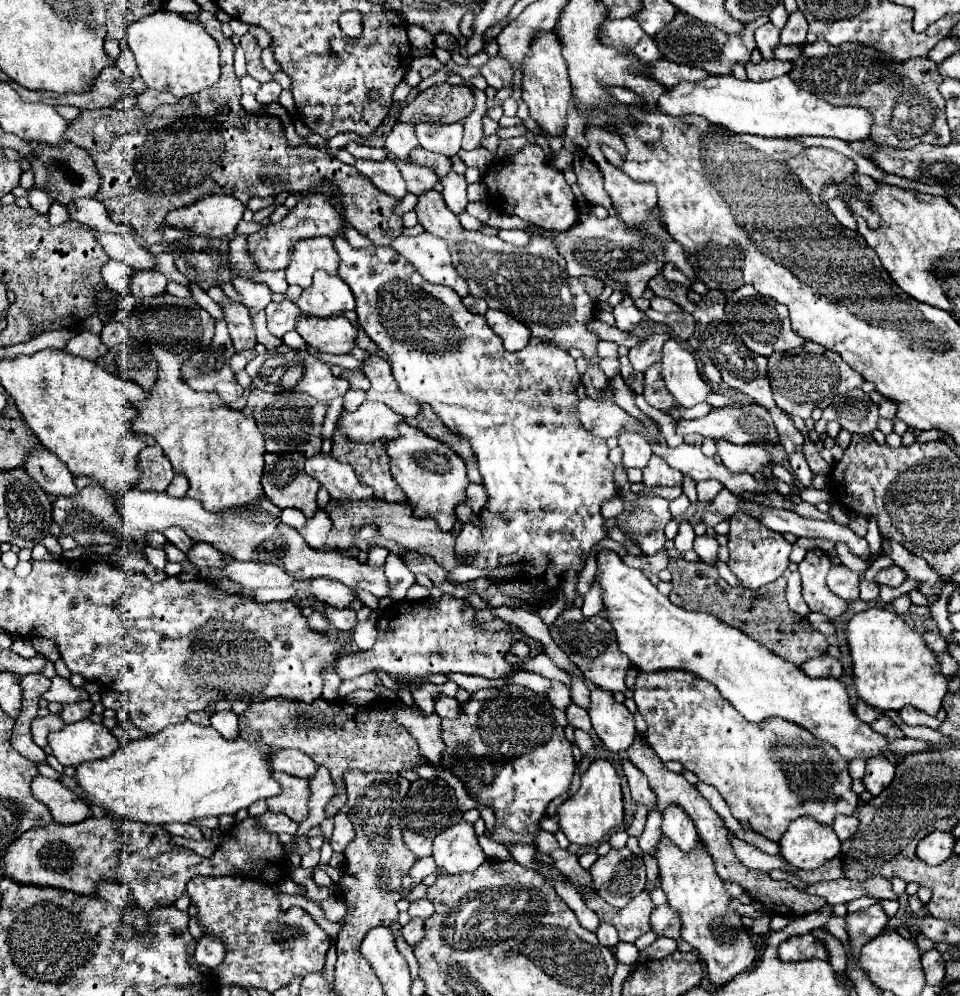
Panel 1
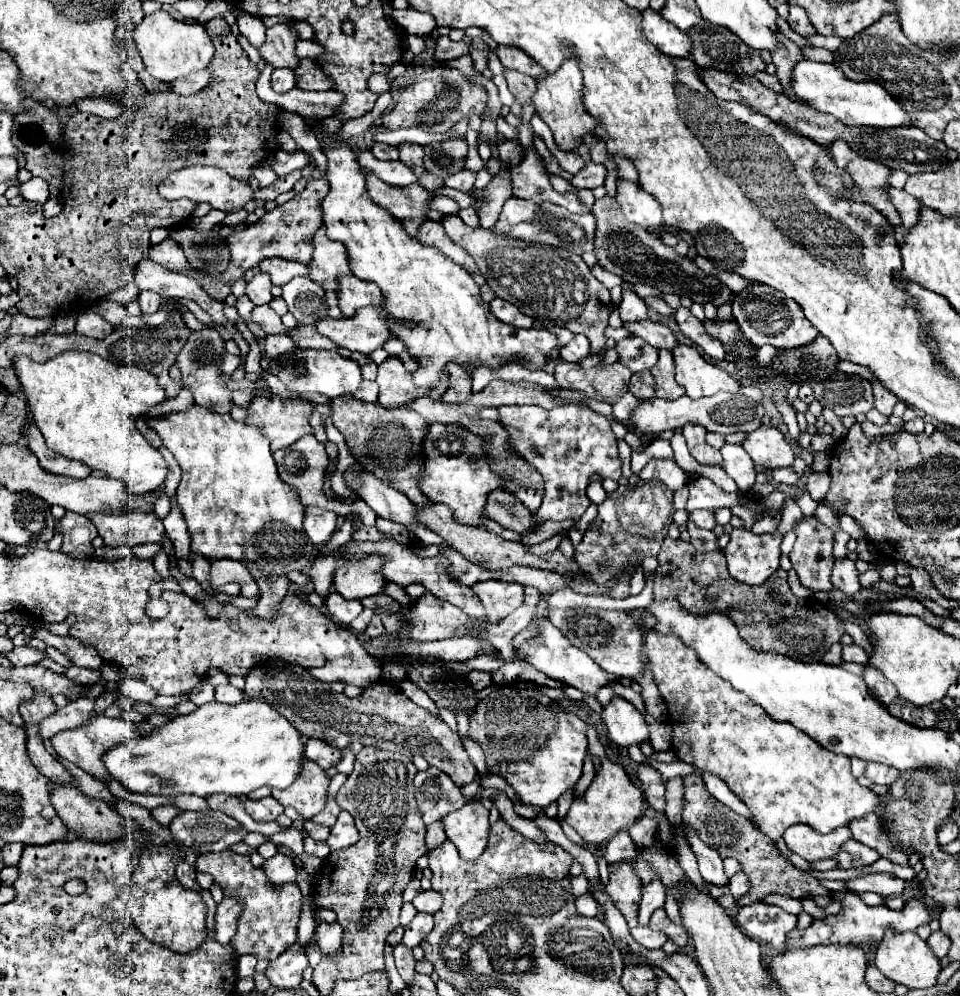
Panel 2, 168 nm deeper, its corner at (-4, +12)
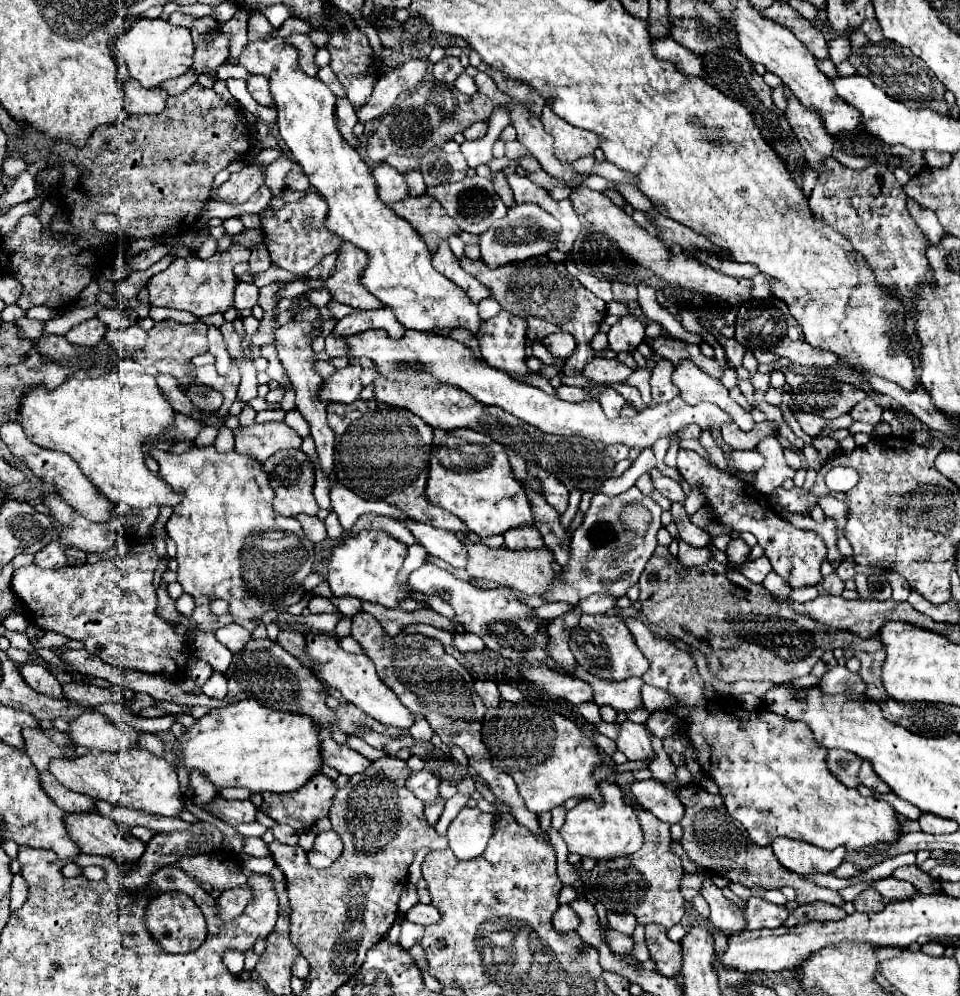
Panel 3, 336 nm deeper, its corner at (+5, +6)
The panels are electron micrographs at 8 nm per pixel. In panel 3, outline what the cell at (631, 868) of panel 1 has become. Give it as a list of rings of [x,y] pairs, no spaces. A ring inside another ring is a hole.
[[[609,912],[607,918],[609,918],[609,926],[613,930],[619,930],[623,934],[633,936],[633,932],[637,928],[637,920],[631,914],[615,914],[615,912]]]

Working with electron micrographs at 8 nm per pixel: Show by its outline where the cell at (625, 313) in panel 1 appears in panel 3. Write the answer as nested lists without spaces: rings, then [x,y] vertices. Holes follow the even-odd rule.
[[[621,318],[609,330],[609,348],[613,352],[633,352],[645,338],[645,326],[637,318]]]

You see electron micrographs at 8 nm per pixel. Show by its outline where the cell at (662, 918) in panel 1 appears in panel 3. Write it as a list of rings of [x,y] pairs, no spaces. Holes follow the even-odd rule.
[[[657,924],[645,926],[645,938],[649,956],[655,962],[659,974],[667,978],[677,978],[681,970],[681,946],[679,942],[671,942],[667,938],[667,930]]]

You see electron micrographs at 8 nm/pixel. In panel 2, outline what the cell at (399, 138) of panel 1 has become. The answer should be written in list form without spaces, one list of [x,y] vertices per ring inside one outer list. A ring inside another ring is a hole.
[[[400,142],[398,144],[398,150],[400,150],[400,160],[412,168],[412,172],[416,176],[420,176],[424,172],[424,166],[422,166],[422,156],[424,156],[424,150],[420,144],[414,144],[414,142]]]

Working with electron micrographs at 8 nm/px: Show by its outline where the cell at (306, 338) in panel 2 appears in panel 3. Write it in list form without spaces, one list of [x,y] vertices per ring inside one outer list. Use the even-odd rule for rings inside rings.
[[[331,334],[331,336],[325,338],[325,354],[331,356],[331,358],[337,358],[337,356],[349,358],[349,354],[345,350],[345,342],[341,338],[337,338],[335,334]]]

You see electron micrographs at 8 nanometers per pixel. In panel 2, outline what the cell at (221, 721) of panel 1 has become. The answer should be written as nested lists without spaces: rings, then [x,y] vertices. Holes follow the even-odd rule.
[[[232,684],[228,686],[218,686],[216,688],[216,702],[224,702],[224,704],[236,704],[236,702],[242,702],[244,700],[244,694],[234,688]]]

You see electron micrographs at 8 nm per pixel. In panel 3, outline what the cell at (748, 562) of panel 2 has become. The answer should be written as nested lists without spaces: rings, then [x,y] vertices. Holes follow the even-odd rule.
[[[739,538],[739,540],[731,540],[729,548],[725,550],[727,552],[727,558],[729,562],[741,566],[743,562],[747,562],[747,556],[749,556],[749,546]]]

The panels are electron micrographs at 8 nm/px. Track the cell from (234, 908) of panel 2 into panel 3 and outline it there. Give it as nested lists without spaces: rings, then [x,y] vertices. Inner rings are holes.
[[[249,884],[221,892],[221,896],[219,896],[219,918],[221,918],[221,922],[229,922],[235,916],[239,916],[245,910],[245,906],[253,900],[255,900],[255,892]]]

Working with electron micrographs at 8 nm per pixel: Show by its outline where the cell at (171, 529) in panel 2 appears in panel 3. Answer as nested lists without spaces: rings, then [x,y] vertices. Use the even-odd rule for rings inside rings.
[[[183,594],[177,602],[177,610],[179,610],[179,614],[183,614],[183,616],[191,616],[193,614],[193,608],[195,608],[195,602],[193,602],[193,598],[189,596],[189,594]]]

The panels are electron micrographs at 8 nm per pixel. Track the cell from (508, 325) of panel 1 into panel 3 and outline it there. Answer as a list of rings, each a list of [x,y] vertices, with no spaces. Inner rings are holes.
[[[501,310],[497,316],[489,318],[475,334],[485,362],[497,370],[503,370],[511,378],[533,376],[535,372],[531,372],[525,364],[525,328],[527,322],[507,310]]]

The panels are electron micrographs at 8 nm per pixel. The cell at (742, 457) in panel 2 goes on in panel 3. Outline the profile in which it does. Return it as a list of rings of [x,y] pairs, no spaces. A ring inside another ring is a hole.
[[[731,450],[729,460],[739,472],[757,472],[765,464],[765,458],[757,450]]]

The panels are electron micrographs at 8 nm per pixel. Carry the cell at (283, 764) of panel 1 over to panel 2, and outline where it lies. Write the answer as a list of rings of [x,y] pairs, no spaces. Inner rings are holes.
[[[310,738],[310,740],[306,742],[304,754],[306,754],[308,760],[316,762],[316,764],[318,764],[320,768],[324,768],[324,770],[330,768],[330,766],[334,766],[334,764],[342,758],[342,752],[340,752],[338,748],[330,746],[330,744],[322,742],[322,740],[314,740],[314,738]]]

